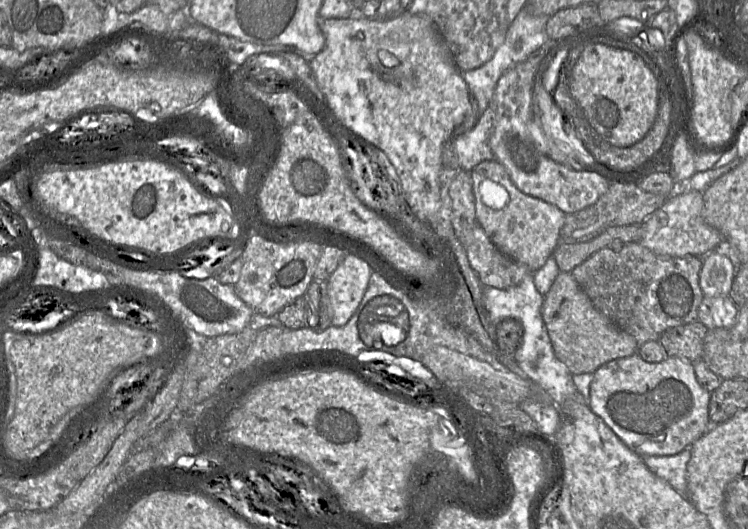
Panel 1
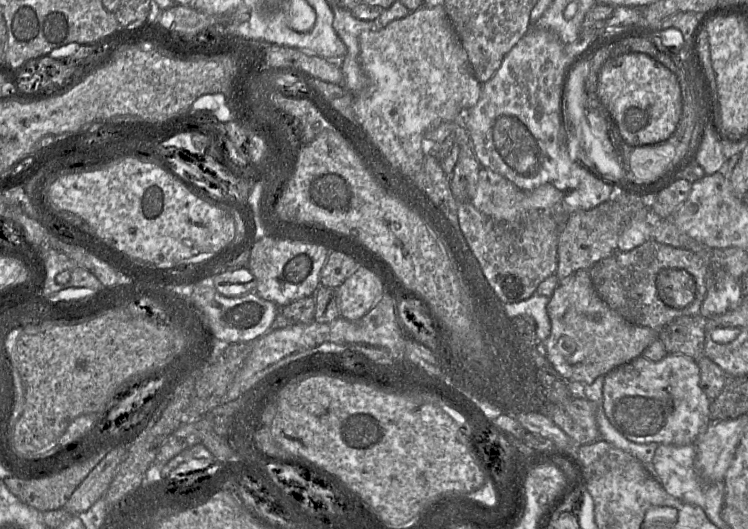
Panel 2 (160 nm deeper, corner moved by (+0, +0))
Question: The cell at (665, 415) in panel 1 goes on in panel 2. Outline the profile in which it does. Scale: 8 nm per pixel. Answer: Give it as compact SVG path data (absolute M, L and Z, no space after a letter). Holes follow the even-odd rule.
M667 354L654 362L641 355L605 376L603 409L614 428L632 442L694 445L710 423L711 400L700 388L699 382L700 369L693 359Z

